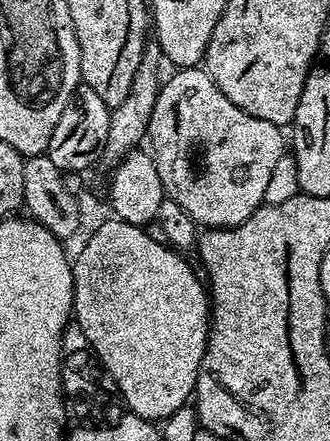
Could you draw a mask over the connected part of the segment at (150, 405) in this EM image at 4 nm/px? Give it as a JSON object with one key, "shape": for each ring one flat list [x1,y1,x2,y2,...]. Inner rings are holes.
{"shape":[[112,221,103,223,86,240,77,258,75,254,72,259,72,317,83,336,87,336,97,359,112,376,116,393,125,397,129,405,126,407,140,418,157,424,171,417,194,397,199,364,209,342,211,299,198,271,193,271,173,246,161,240,156,242,142,227]]}

